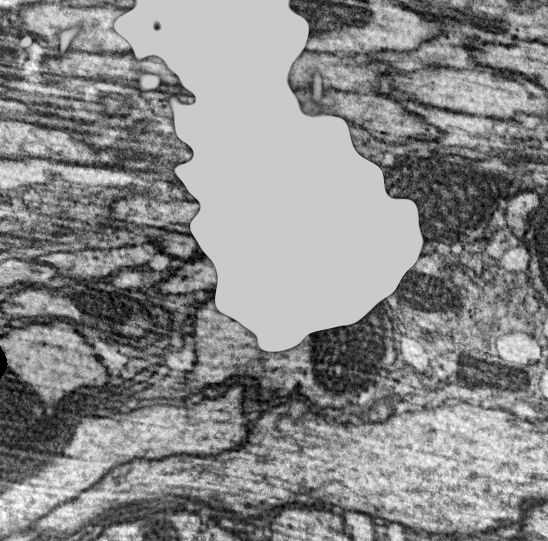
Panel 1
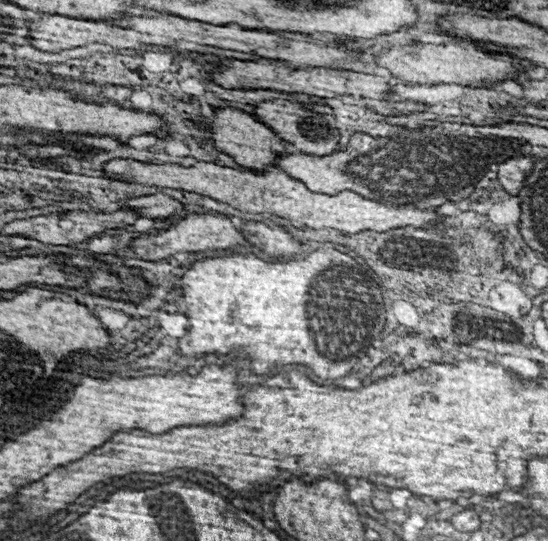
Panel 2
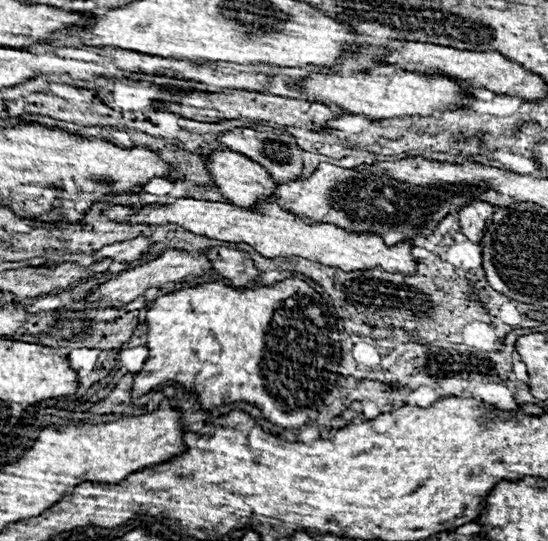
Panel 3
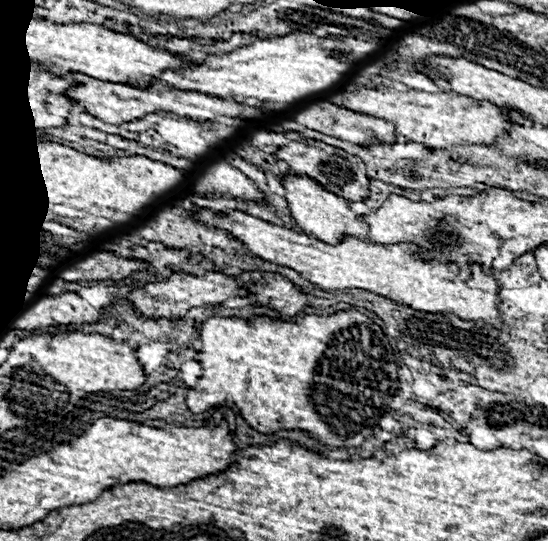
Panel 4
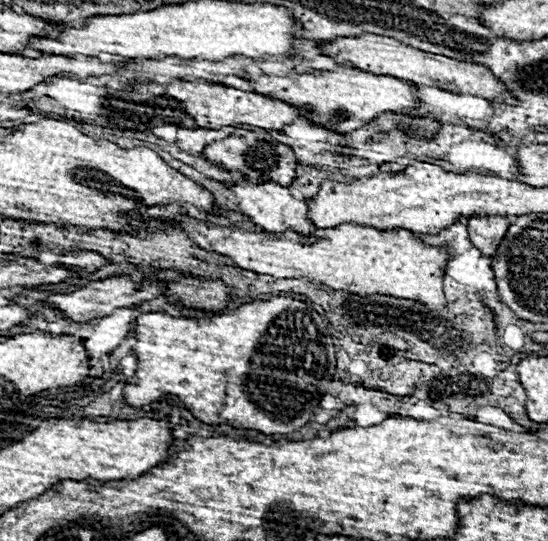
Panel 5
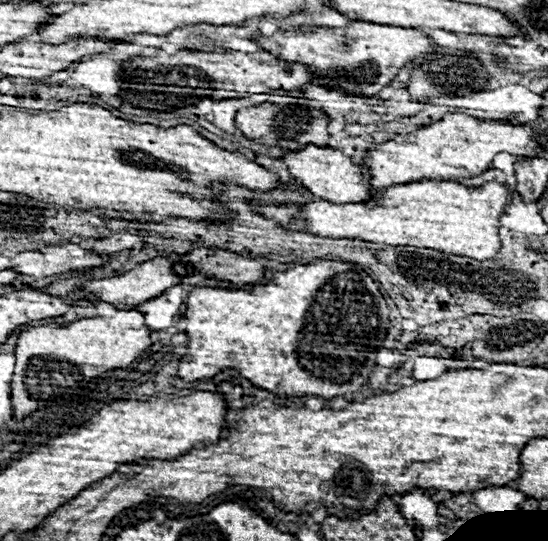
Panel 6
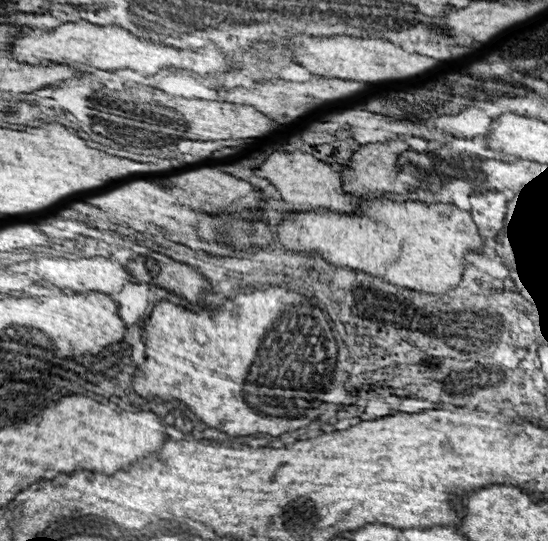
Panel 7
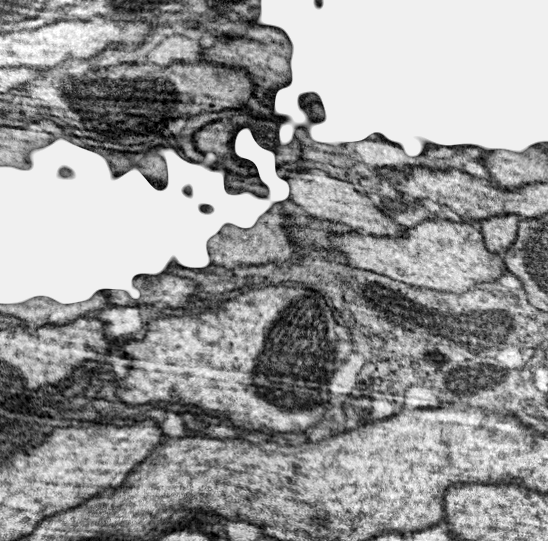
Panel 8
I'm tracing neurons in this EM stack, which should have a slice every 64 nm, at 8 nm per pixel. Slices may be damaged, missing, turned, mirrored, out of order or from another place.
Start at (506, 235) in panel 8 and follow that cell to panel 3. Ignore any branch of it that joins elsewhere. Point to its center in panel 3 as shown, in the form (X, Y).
(473, 218)

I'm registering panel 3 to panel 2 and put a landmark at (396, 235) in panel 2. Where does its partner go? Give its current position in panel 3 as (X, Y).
(364, 270)

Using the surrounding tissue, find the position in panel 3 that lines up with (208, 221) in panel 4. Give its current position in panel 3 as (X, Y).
(155, 217)

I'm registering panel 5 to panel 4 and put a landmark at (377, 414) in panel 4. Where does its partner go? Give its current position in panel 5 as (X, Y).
(321, 395)

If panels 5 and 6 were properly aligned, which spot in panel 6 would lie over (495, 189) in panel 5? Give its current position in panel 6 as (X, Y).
(535, 131)

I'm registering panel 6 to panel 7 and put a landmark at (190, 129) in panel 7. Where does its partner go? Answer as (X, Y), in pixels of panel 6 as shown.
(209, 87)

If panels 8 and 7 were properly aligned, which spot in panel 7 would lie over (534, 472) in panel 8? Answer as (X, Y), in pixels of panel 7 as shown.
(538, 479)

